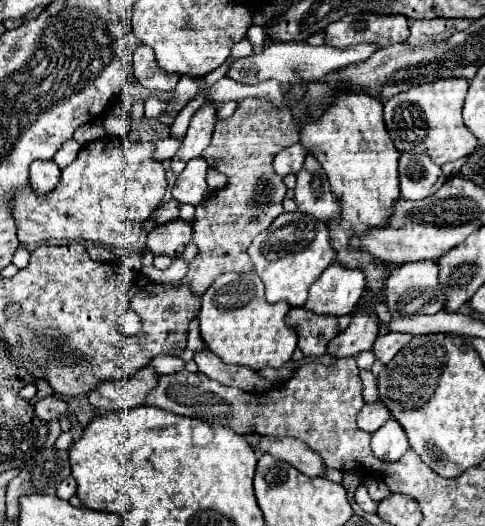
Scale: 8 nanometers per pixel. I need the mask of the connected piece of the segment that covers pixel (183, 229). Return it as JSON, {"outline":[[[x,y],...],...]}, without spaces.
{"outline":[[[176,218],[166,224],[158,224],[150,234],[148,234],[148,248],[158,256],[166,254],[174,258],[184,250],[184,246],[192,240],[192,224]]]}

